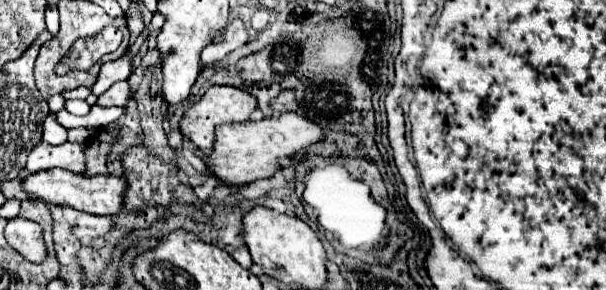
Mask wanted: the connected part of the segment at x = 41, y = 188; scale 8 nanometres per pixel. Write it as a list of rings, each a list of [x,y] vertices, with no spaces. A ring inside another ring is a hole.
[[[64,169],[30,173],[24,177],[22,185],[24,185],[24,191],[44,197],[46,203],[66,205],[66,207],[72,207],[76,211],[84,211],[90,215],[116,215],[122,209],[122,191],[126,187],[122,177],[114,177],[114,175],[88,177],[88,175],[76,175]]]

